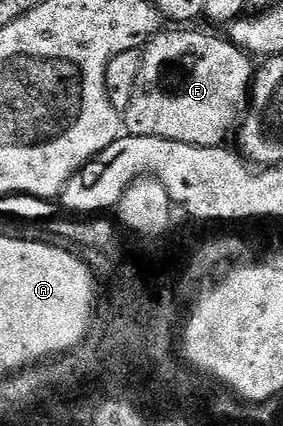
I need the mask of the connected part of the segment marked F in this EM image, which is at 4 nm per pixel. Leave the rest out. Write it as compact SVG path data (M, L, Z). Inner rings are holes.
M162 29L145 44L141 51L141 64L139 65L139 81L135 81L135 97L131 97L131 105L123 113L123 127L130 135L142 135L143 137L167 137L171 141L183 141L187 145L199 145L200 147L220 147L226 142L229 134L234 134L239 120L243 115L243 108L251 98L251 88L255 74L255 63L242 48L237 47L228 38L220 39L217 35L208 35L205 31L189 31L193 29Z

